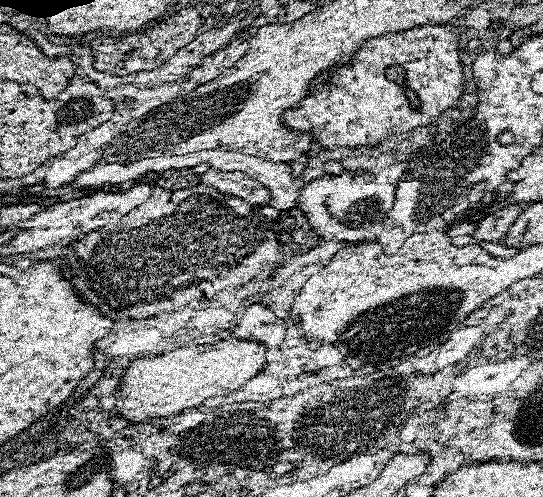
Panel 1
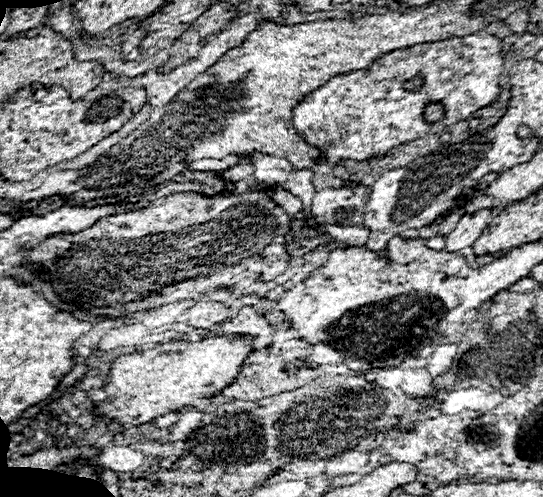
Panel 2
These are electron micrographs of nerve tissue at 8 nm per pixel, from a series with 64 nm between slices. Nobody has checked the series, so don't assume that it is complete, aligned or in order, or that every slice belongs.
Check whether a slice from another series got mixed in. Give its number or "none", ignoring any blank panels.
none

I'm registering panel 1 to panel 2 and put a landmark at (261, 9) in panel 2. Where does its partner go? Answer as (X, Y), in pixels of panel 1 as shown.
(258, 20)

